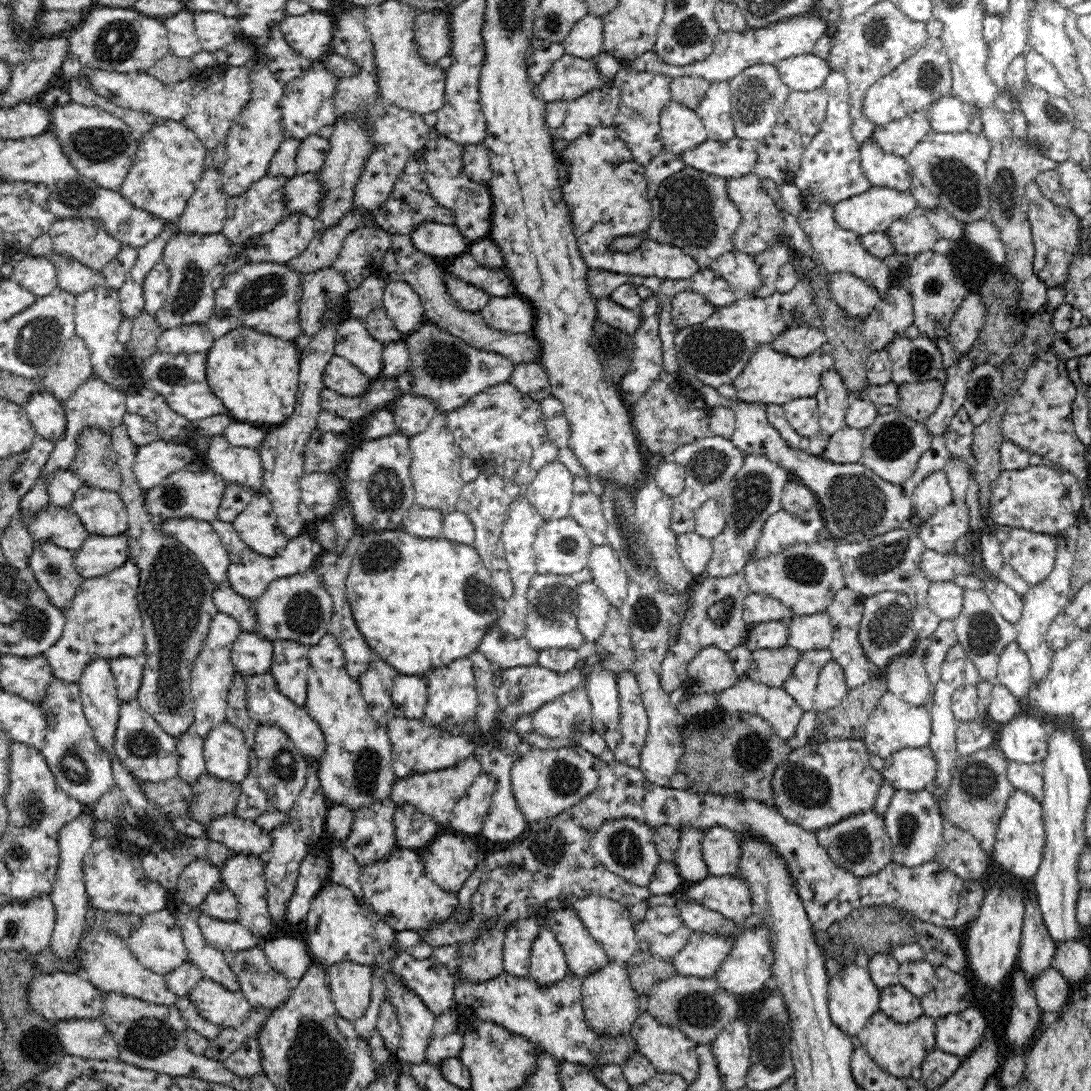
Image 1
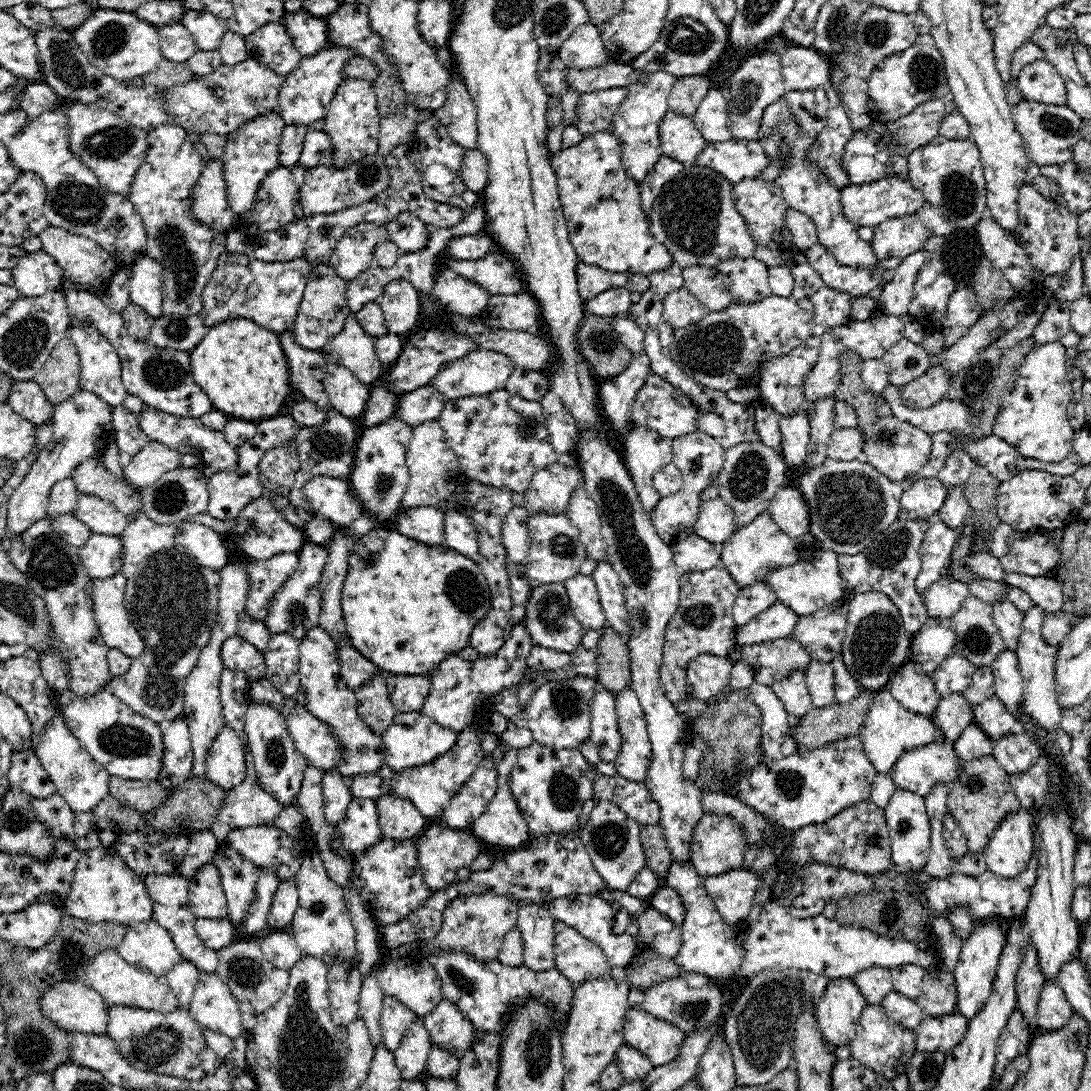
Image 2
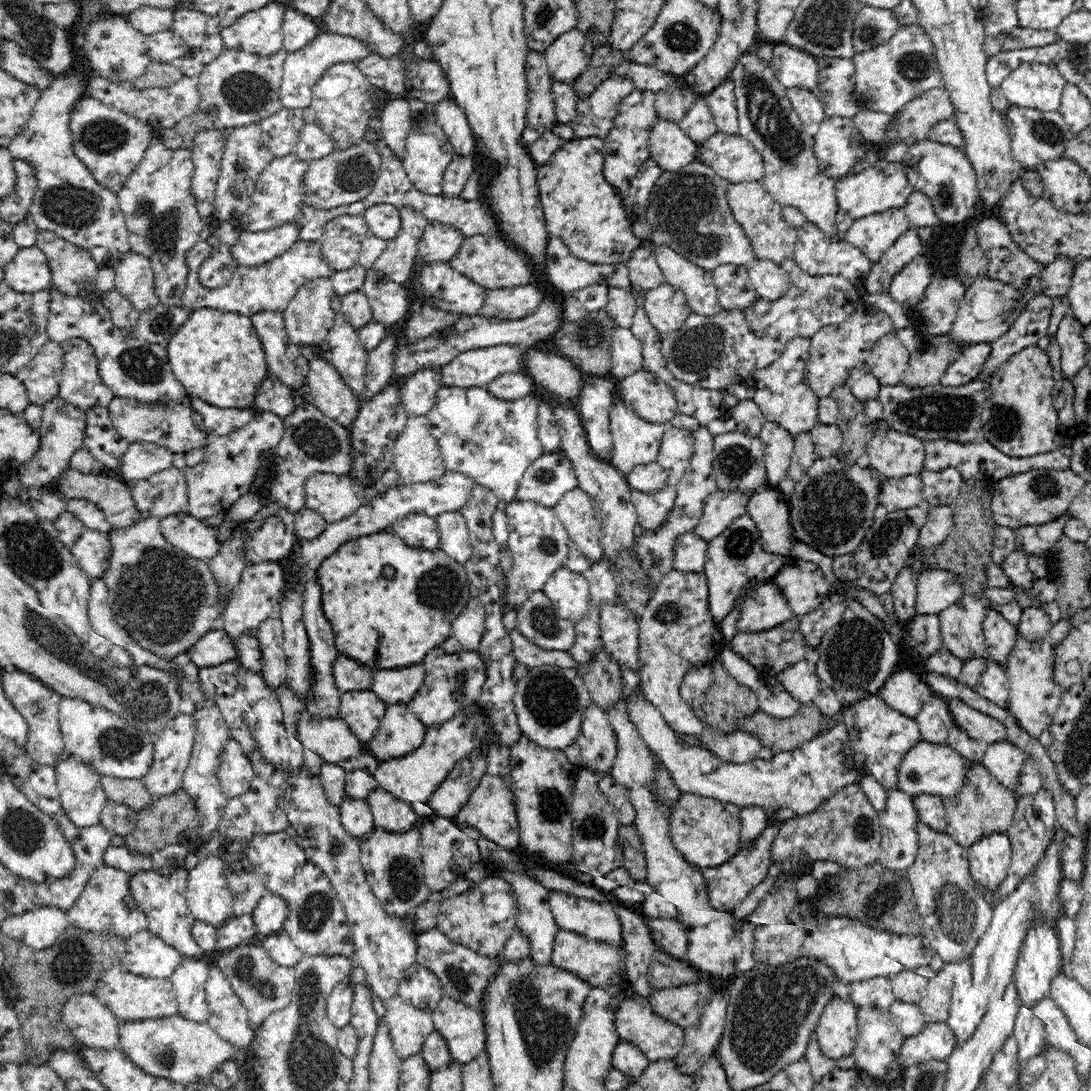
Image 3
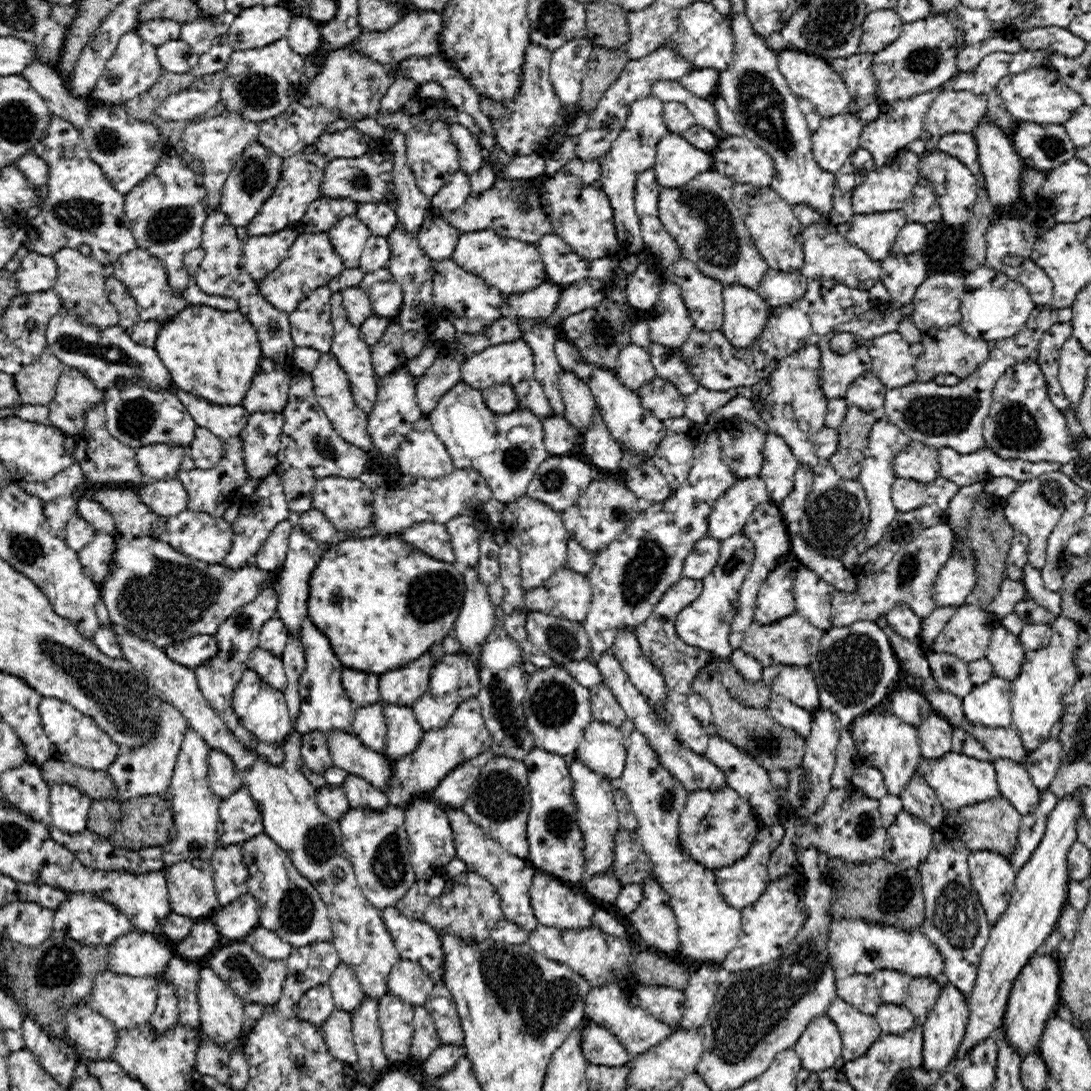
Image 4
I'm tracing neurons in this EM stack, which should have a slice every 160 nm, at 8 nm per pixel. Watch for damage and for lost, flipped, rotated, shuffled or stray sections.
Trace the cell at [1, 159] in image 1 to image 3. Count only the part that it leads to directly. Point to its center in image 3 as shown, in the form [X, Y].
[69, 202]

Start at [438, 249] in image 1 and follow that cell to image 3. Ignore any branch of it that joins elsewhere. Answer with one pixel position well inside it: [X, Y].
[383, 220]

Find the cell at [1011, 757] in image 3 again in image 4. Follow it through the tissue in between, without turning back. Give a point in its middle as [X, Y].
[1015, 784]

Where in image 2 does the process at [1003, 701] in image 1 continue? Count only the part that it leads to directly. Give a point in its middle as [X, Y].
[993, 717]

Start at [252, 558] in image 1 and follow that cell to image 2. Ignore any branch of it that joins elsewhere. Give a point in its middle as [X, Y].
[267, 577]

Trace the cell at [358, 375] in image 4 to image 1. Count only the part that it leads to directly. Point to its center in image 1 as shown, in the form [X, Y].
[352, 343]

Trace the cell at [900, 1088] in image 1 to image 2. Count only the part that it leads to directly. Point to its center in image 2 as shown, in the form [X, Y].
[857, 1090]

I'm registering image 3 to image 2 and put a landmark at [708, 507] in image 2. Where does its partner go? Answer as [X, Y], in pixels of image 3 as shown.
[699, 503]

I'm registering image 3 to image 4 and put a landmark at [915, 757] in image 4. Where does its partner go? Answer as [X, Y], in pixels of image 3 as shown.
[906, 753]

